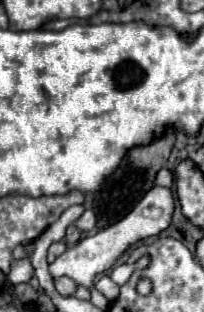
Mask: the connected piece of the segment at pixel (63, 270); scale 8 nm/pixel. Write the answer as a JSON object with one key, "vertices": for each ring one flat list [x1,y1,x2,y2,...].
{"vertices":[[154,186,134,206,134,210,126,218,122,218,118,224,112,224,112,226,100,230,94,236,86,236,74,248,68,248,62,256,58,256,52,264,48,264,50,276,52,278,68,276,68,278,76,280,80,286,84,286,84,288,90,290,92,284,94,284,94,276,96,274,102,274,104,270,108,270,130,244,134,244,138,240,144,240,148,236,158,236,164,228,168,228,168,224,172,220,172,212,174,212,174,198,172,198,170,190,168,188]]}

